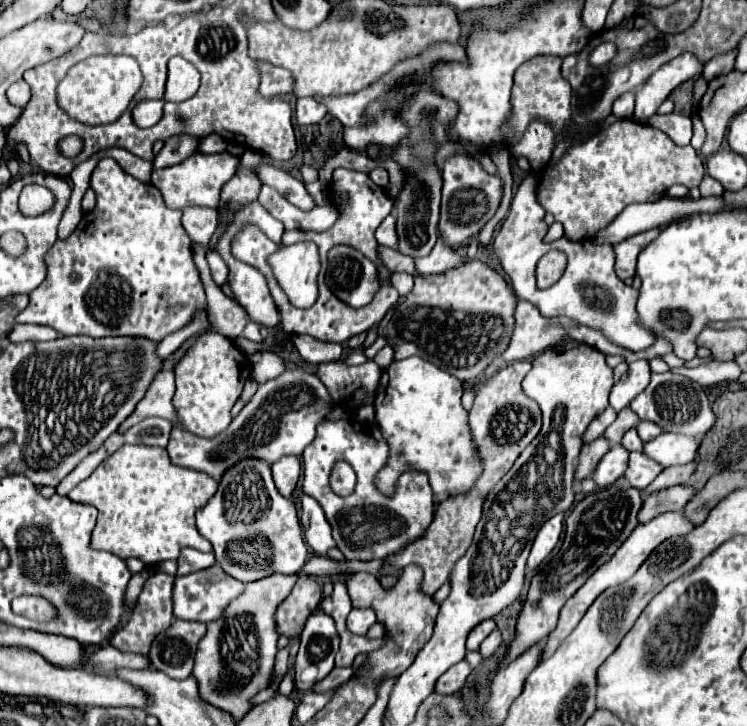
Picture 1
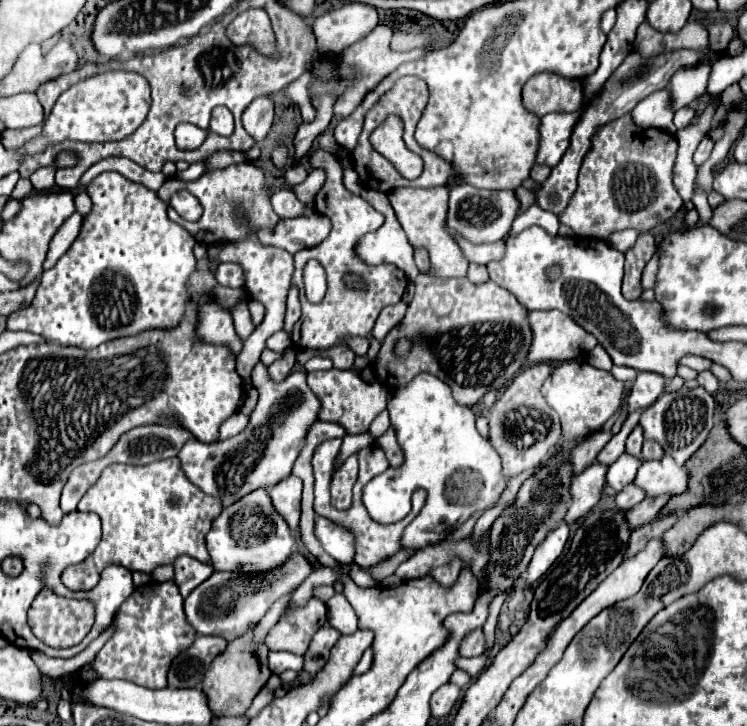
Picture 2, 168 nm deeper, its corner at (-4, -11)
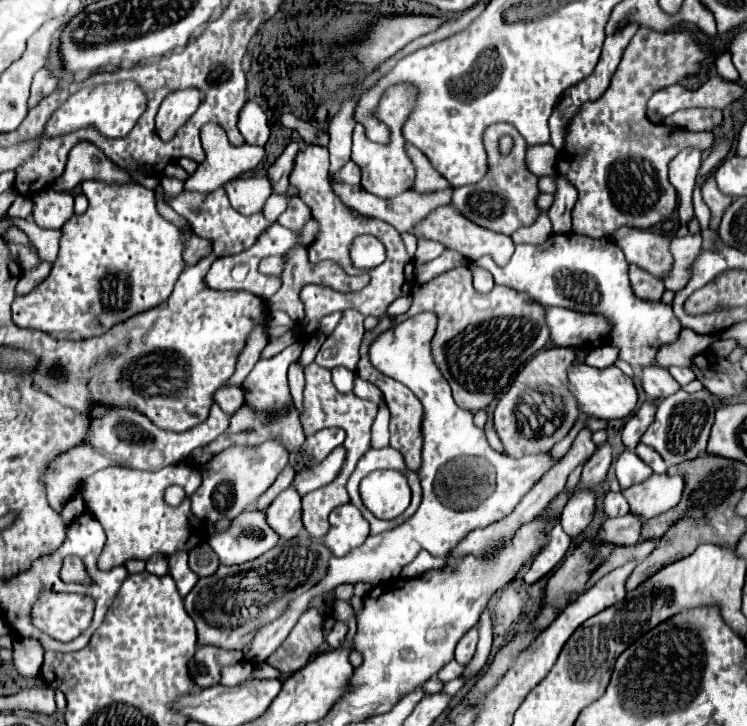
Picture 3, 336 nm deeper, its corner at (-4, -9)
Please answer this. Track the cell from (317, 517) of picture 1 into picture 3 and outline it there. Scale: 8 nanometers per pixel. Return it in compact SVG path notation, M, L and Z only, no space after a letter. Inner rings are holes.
M344 504L330 514L330 530L324 536L326 548L334 556L344 556L368 538L368 522L352 504Z

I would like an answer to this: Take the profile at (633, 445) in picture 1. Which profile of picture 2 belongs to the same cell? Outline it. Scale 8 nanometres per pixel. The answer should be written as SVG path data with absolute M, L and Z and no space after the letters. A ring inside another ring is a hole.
M636 426L636 428L630 432L628 440L626 440L626 452L628 452L628 454L632 454L632 456L638 456L638 458L640 458L642 442L644 442L644 438L642 438L642 428L640 428L640 426Z

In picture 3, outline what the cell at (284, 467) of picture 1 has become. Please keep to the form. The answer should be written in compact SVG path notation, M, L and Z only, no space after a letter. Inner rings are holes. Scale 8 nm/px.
M294 486L282 490L276 500L266 508L268 524L280 534L282 540L296 538L302 530L302 506L300 506L300 494Z

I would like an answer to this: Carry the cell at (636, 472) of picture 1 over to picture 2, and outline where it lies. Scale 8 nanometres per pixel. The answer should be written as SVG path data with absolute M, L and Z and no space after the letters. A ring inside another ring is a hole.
M628 484L622 492L616 494L616 508L620 512L626 512L626 510L630 510L632 506L636 506L642 500L644 500L644 492L640 488L636 488L634 484Z

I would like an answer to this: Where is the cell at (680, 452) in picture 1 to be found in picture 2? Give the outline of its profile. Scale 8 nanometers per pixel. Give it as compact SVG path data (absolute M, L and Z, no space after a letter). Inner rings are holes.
M664 456L662 460L650 460L640 466L634 484L644 490L646 498L656 496L678 496L686 490L688 474L684 466L678 466L672 456Z

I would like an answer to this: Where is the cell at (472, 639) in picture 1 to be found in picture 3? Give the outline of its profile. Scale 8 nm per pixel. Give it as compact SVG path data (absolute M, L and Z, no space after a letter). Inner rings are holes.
M472 628L472 630L466 632L466 634L462 636L462 640L458 642L458 646L456 646L456 660L458 660L460 664L468 664L468 662L472 660L474 652L476 652L476 644L478 644L478 630Z

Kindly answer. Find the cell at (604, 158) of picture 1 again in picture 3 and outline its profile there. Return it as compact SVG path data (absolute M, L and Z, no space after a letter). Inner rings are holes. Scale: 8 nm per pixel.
M642 26L634 34L628 48L624 50L622 62L618 64L616 74L612 76L612 82L610 82L606 94L594 102L586 102L580 108L580 114L576 114L576 118L572 120L572 126L568 126L566 150L560 152L556 170L560 174L568 176L568 180L578 190L578 202L572 210L572 232L584 234L590 238L606 238L620 226L650 228L650 226L670 218L670 214L676 208L676 190L668 182L668 162L682 148L688 148L688 146L710 148L714 142L714 136L712 136L712 132L688 132L682 128L654 124L646 118L644 108L646 108L648 98L656 90L676 84L690 74L696 74L708 56L710 56L710 52L704 50L684 30L656 32L648 26Z

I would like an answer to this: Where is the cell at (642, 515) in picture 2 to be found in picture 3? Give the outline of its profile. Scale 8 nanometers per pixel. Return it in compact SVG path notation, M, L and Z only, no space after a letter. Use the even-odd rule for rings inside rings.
M628 512L626 516L618 518L608 518L602 524L602 530L598 532L598 536L604 542L616 542L618 546L636 544L640 540L640 534L642 534L642 518L634 512Z

